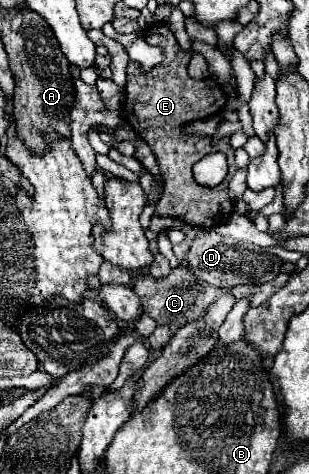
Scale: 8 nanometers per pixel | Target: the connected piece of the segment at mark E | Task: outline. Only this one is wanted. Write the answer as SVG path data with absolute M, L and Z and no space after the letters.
M155 22L151 30L145 32L145 40L151 46L159 46L163 50L163 62L153 66L149 72L141 70L141 64L129 62L127 66L127 100L125 100L125 118L133 126L133 130L151 146L157 166L163 174L163 196L155 208L157 216L171 216L179 218L185 224L199 226L199 228L213 228L221 220L229 218L233 212L233 202L227 194L227 180L221 182L215 188L201 186L193 178L193 164L203 158L209 152L225 152L229 160L229 176L231 178L237 170L235 164L235 150L229 144L229 138L221 140L219 144L211 144L209 136L187 136L179 132L179 126L197 120L207 118L209 114L221 112L221 108L227 102L225 92L215 80L193 80L187 74L187 64L191 60L189 54L179 50L175 36L167 28L167 24Z

